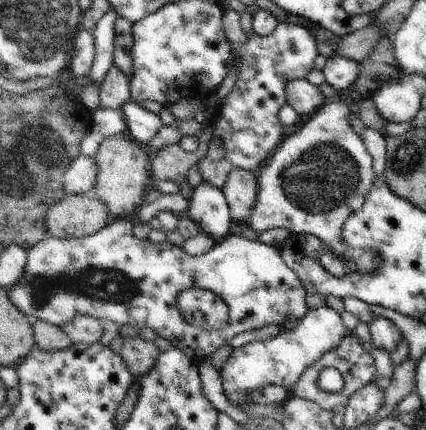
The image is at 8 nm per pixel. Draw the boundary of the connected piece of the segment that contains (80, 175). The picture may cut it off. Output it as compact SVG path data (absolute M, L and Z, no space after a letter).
M79 154L63 176L66 195L88 194L95 186L97 174L99 174L99 166L95 158Z

